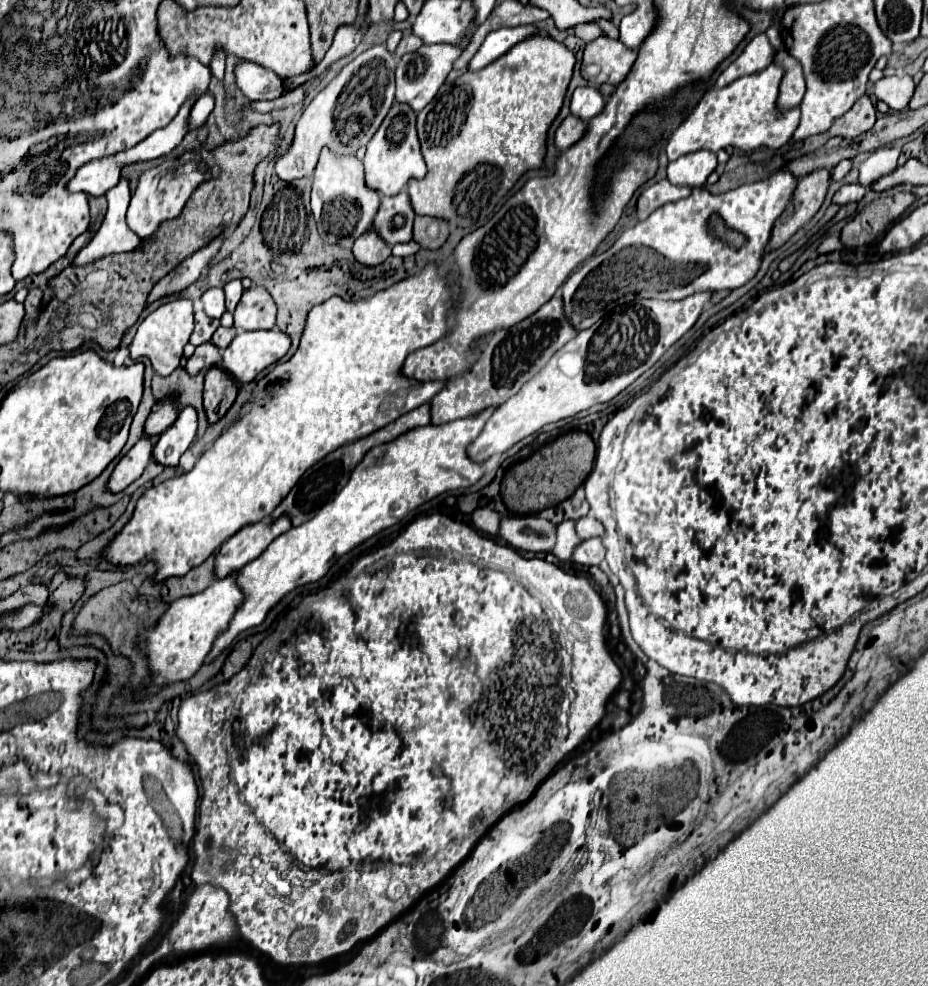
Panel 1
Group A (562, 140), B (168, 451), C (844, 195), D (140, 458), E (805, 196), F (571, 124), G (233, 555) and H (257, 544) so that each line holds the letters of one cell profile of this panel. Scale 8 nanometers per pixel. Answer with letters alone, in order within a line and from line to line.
A F
B
C
D
E
G H

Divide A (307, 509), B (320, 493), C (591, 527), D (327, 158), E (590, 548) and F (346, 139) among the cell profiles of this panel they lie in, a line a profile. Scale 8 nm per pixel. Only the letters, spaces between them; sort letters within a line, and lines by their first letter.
A B
C
D
E
F

